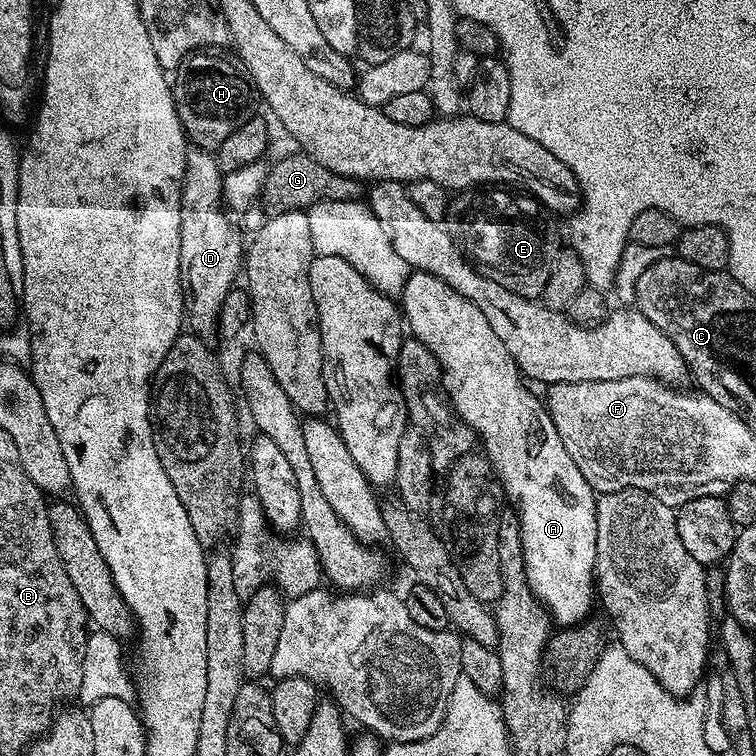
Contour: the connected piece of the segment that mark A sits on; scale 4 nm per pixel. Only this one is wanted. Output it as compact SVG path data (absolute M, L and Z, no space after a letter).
M409 271L406 286L399 294L398 304L402 309L402 320L407 331L418 342L422 342L422 346L426 346L430 354L434 354L451 411L476 433L481 445L484 443L483 455L492 463L503 495L507 499L509 496L516 503L514 516L520 521L524 573L530 590L547 608L549 617L557 625L583 624L589 619L591 612L588 611L592 608L592 600L594 604L598 494L590 486L590 482L582 478L582 470L578 470L574 458L566 454L566 446L562 446L562 438L558 438L558 430L550 418L545 401L541 397L539 400L527 388L529 385L519 366L514 358L510 358L510 350L502 346L498 334L494 334L490 322L486 322L482 310L478 310L474 302L466 302L466 298L462 298L458 290L450 290L450 286L442 282L442 278L434 278L434 274L429 272Z

